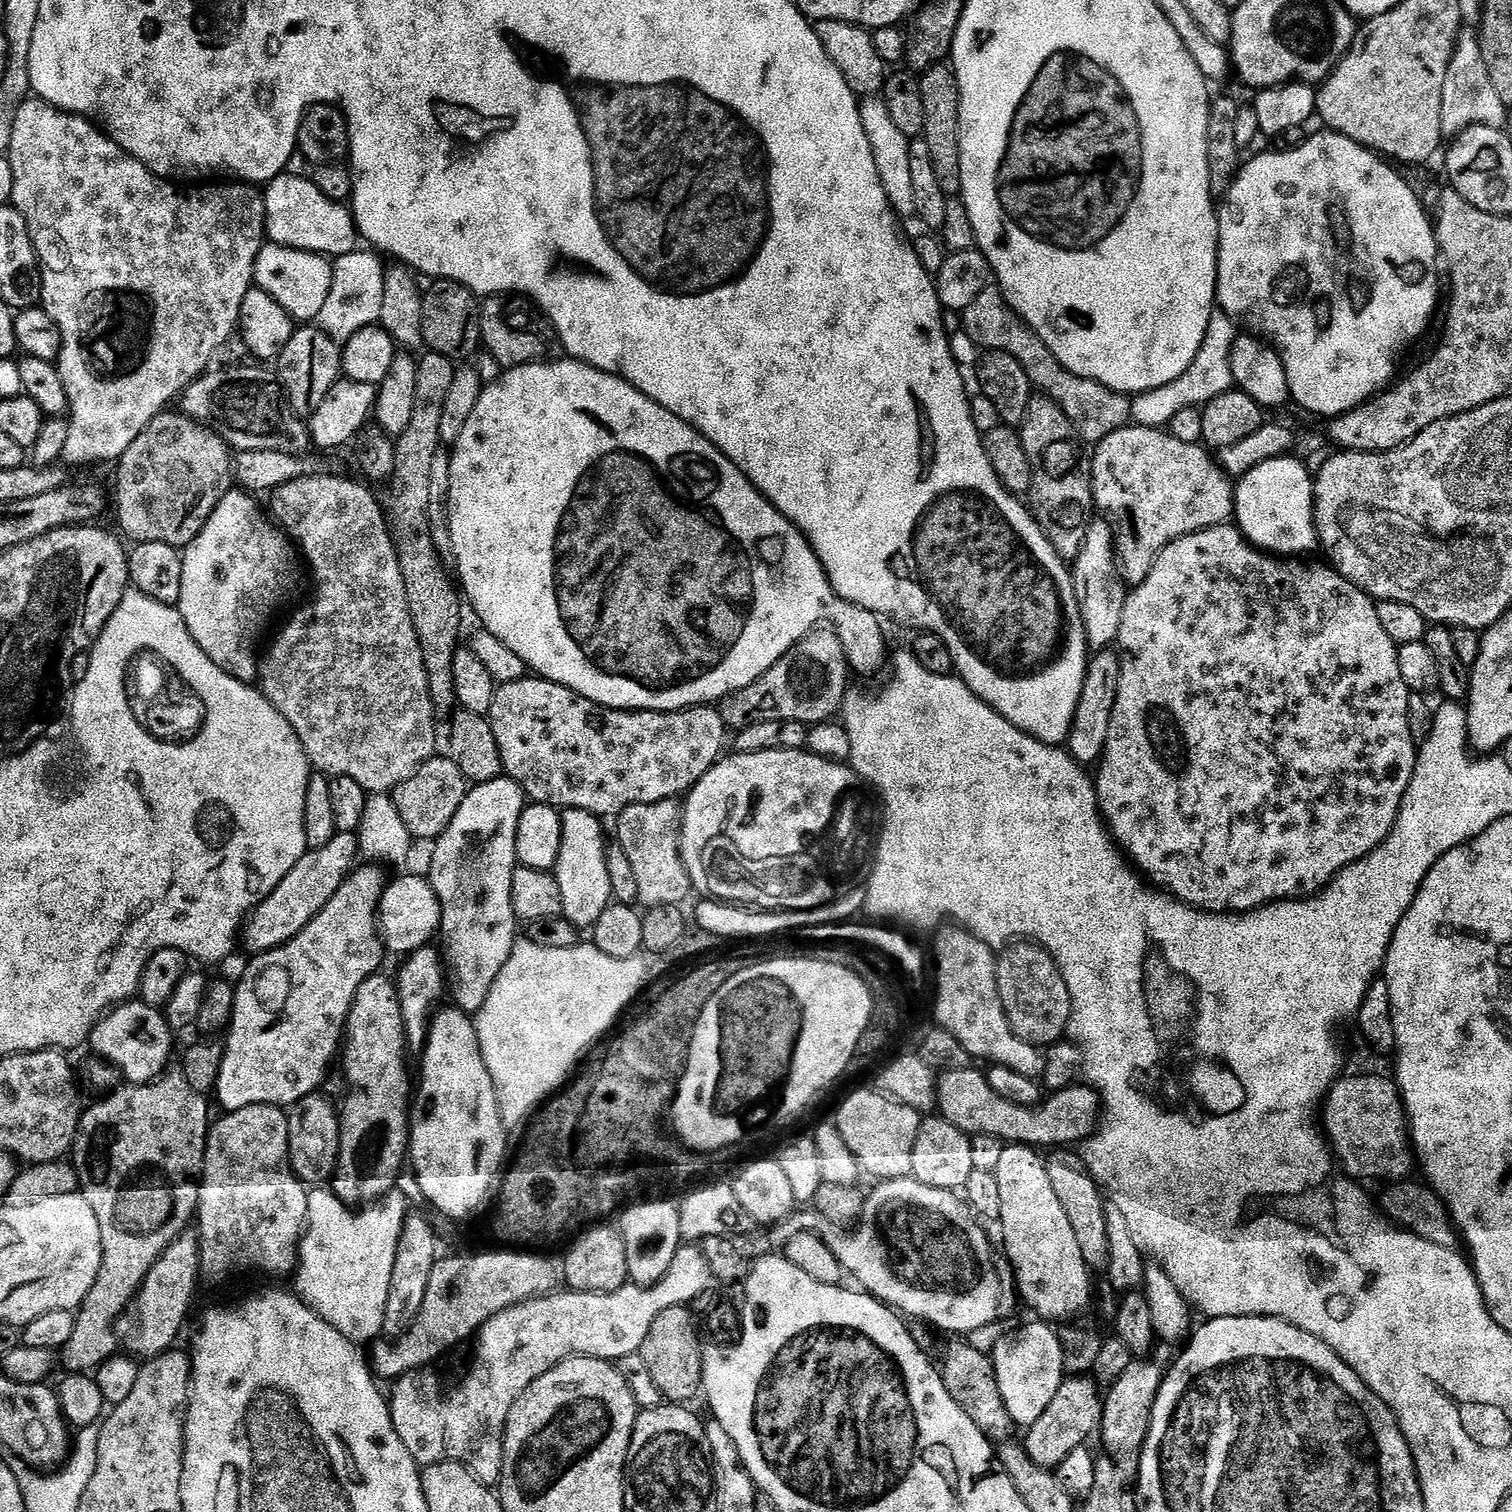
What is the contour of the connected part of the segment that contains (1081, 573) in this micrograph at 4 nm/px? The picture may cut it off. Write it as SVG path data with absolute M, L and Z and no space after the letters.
M1093 519L1088 525L1084 544L1079 545L1080 557L1076 568L1071 569L1072 582L1076 585L1076 597L1088 635L1088 646L1092 650L1104 650L1115 645L1120 638L1122 610L1128 601L1129 589L1116 565L1117 549L1114 547L1114 529L1107 519Z

